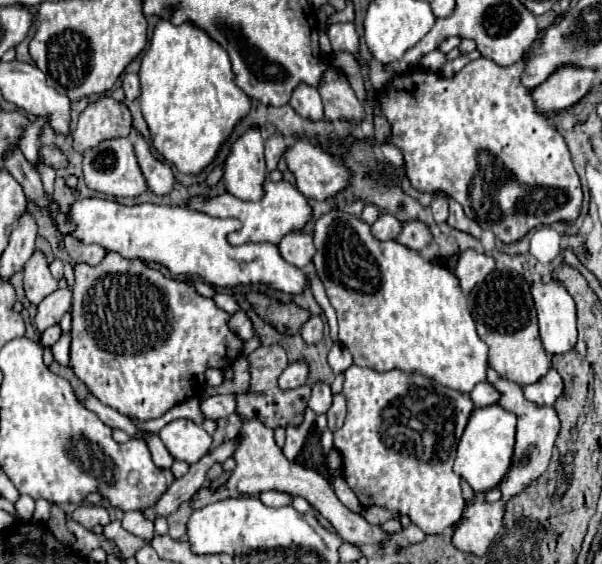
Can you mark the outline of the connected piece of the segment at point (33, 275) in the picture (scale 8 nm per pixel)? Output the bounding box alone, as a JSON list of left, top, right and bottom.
[24,252,58,304]

